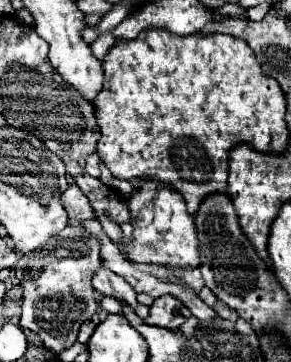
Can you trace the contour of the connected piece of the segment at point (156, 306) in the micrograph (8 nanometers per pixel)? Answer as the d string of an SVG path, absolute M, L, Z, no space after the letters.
M162 295L162 297L154 299L154 303L150 307L150 317L146 319L146 323L158 325L158 327L168 327L168 329L178 329L190 315L192 315L190 309L178 297Z

